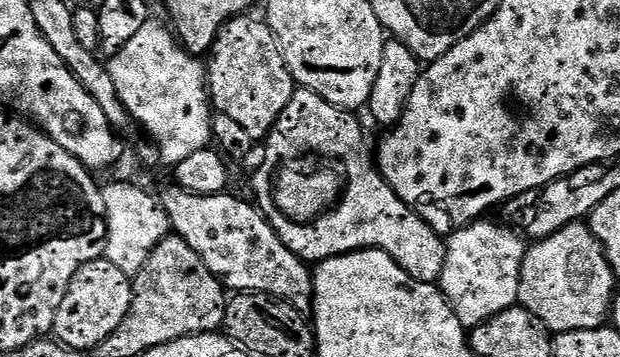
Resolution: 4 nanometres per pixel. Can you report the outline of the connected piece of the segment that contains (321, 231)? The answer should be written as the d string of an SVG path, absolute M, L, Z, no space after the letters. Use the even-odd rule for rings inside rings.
M295 89L288 108L280 112L276 124L265 139L266 154L271 163L281 162L284 154L297 154L300 147L312 154L336 156L339 167L350 177L350 190L346 190L346 202L338 206L338 214L330 214L326 222L318 226L290 226L286 218L278 214L271 205L267 193L269 165L262 164L254 174L254 194L256 205L270 222L283 244L307 264L317 264L326 258L350 254L353 250L382 250L408 276L418 282L437 283L444 272L446 244L443 235L436 233L418 213L392 192L388 180L378 171L372 146L366 143L366 134L358 123L357 113L342 110L336 104L328 104L324 96L311 90ZM298 142L302 146L298 146ZM347 165L347 166L346 166Z

